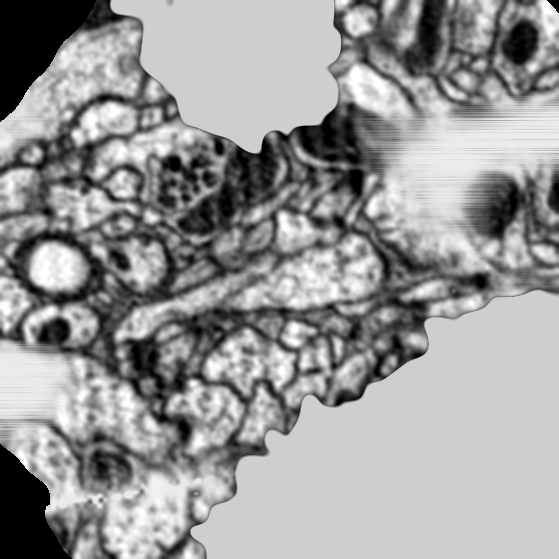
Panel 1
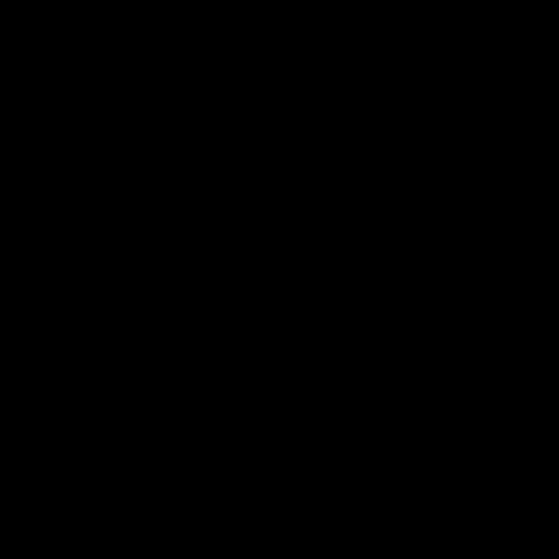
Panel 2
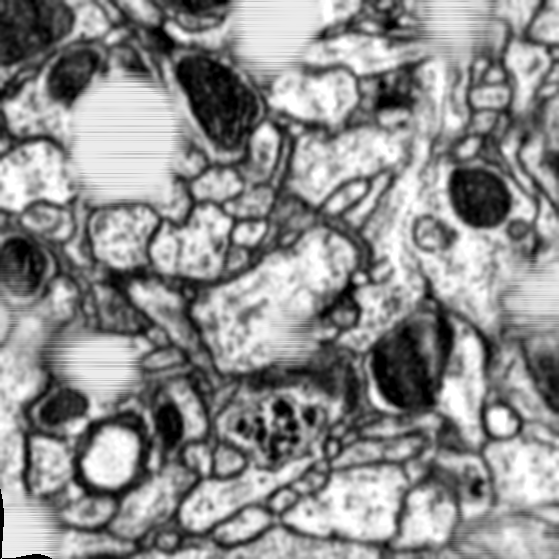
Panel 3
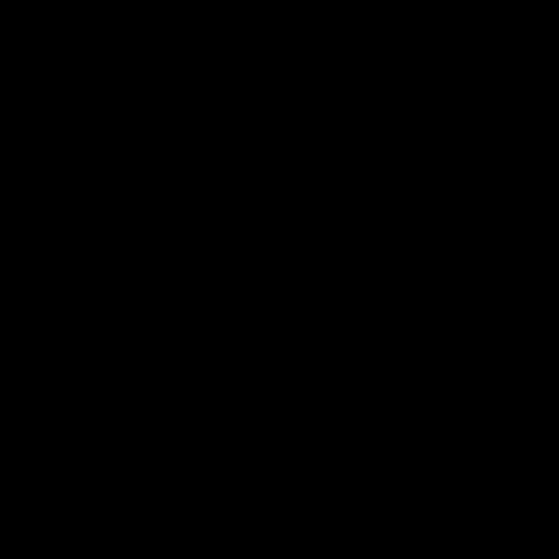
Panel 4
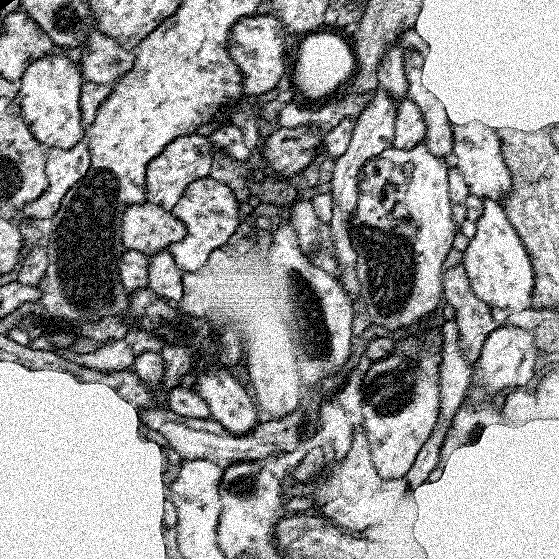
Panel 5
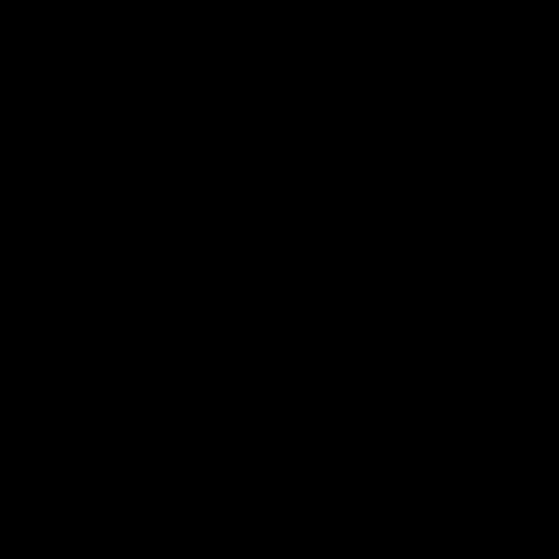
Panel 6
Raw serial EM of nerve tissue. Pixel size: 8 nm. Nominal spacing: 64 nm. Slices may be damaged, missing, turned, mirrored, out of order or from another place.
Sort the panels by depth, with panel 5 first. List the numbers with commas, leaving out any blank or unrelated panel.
5, 1, 3

